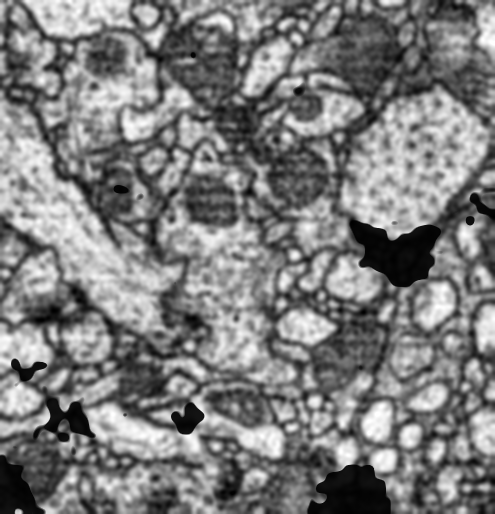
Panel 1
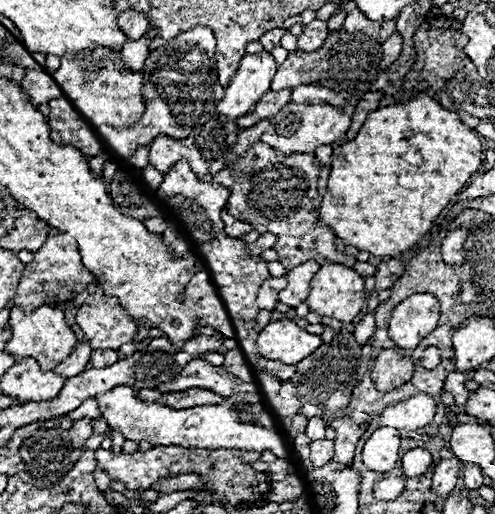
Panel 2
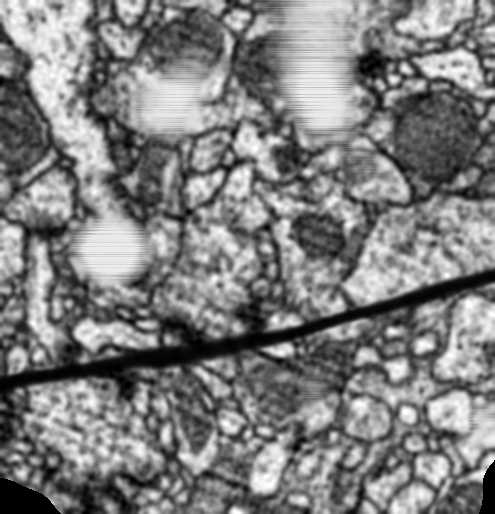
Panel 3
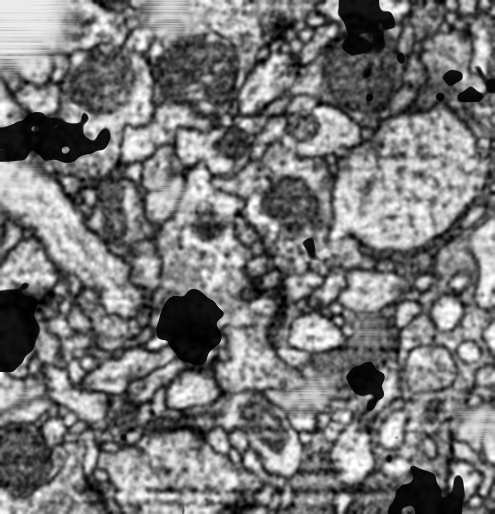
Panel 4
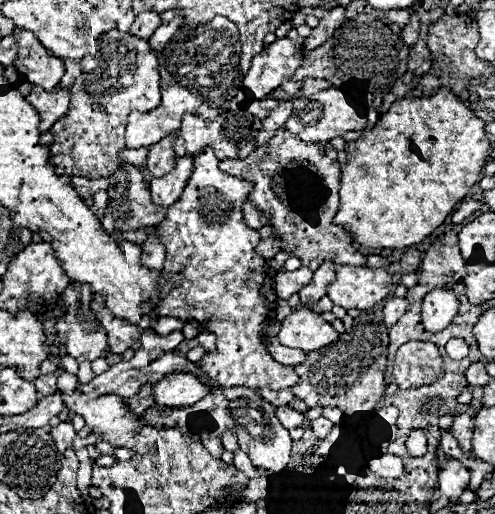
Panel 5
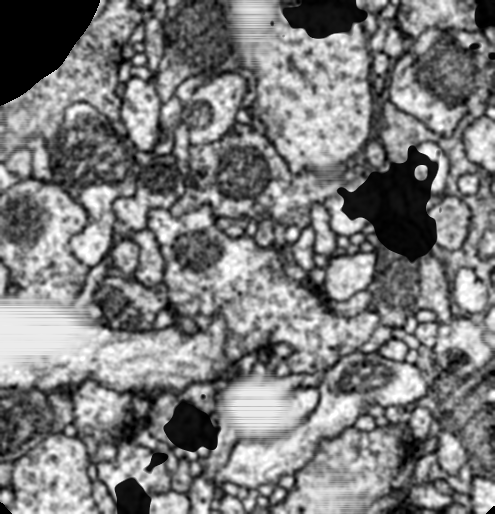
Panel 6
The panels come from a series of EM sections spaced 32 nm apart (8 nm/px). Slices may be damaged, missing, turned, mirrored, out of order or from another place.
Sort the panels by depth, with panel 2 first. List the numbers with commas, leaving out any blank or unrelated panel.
2, 1, 6, 5, 4, 3

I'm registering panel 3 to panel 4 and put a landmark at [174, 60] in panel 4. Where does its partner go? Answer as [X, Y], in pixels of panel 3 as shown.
[261, 52]

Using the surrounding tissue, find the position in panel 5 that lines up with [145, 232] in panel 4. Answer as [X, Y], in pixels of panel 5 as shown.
[151, 217]

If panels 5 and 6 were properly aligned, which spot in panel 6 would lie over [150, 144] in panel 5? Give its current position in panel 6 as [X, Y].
[107, 248]

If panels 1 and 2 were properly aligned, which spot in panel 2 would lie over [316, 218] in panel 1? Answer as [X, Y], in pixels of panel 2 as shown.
[297, 234]

